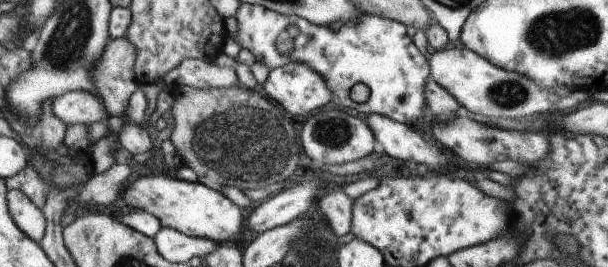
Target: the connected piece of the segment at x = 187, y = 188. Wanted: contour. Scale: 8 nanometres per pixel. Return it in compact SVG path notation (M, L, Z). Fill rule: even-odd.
M174 173L155 176L135 175L131 187L126 188L121 200L127 209L149 212L159 218L161 226L171 227L187 236L212 240L215 244L232 243L241 247L253 241L246 228L247 215L221 192L203 183L180 181Z

